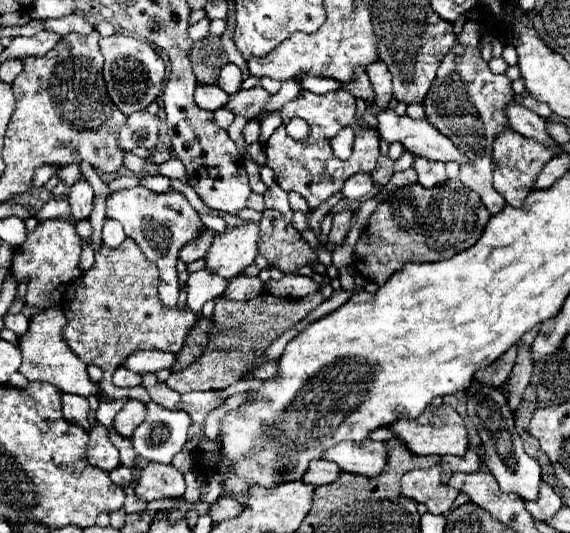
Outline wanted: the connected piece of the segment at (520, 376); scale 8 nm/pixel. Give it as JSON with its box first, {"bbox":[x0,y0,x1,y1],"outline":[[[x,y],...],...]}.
{"bbox":[508,343,532,411],"outline":[[[518,343],[518,359],[514,365],[514,371],[510,375],[510,395],[508,395],[508,407],[512,411],[518,409],[522,401],[522,393],[530,381],[532,375],[532,361],[530,361],[530,347],[524,347]]]}

